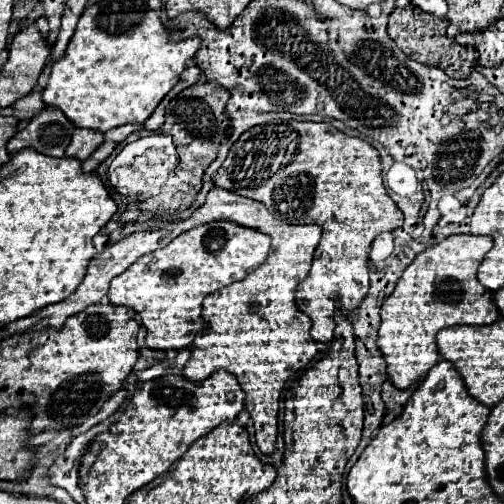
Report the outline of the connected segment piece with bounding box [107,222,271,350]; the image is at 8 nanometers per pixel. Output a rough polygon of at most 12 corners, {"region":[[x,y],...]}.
{"region":[[231,222],[179,234],[111,280],[153,350],[181,350],[201,304],[271,238]]}

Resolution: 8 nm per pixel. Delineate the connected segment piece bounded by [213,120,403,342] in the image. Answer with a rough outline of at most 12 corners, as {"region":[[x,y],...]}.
{"region":[[275,120],[215,186],[323,228],[295,304],[331,342],[369,290],[369,246],[403,224],[379,152]]}

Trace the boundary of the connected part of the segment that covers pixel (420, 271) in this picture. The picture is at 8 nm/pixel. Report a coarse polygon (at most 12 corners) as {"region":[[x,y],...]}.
{"region":[[491,236],[417,254],[381,306],[397,388],[439,362],[439,330],[499,318],[477,268]]}

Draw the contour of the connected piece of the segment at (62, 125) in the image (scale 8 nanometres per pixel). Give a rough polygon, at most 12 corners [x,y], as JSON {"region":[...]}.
{"region":[[45,108],[7,150],[35,148],[63,156],[75,126],[57,108]]}

